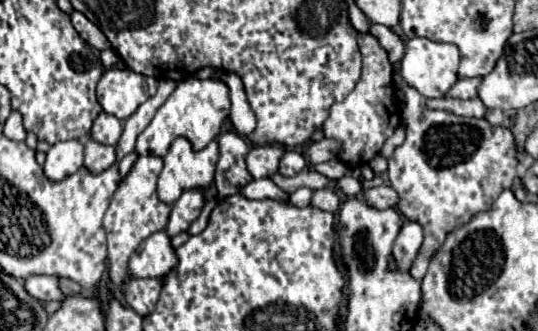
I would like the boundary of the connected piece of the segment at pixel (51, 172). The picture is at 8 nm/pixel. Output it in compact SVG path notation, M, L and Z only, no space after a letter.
M73 139L73 141L59 141L49 149L43 171L47 179L63 181L67 175L79 171L79 167L83 167L83 145L81 141Z

